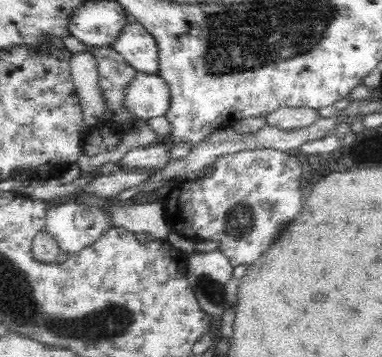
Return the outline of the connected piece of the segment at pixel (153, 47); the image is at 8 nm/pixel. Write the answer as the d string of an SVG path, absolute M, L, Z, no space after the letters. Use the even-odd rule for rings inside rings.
M128 22L112 46L138 73L159 74L157 40L139 22Z

